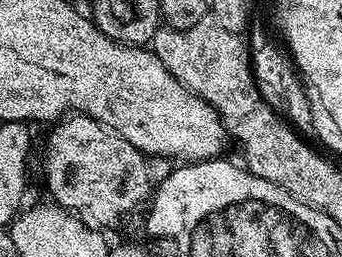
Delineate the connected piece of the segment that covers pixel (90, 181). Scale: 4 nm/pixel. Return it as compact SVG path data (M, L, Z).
M69 116L64 120L58 121L52 127L53 130L49 134L49 139L45 142L45 186L53 193L52 201L60 206L63 210L68 210L80 216L84 222L94 228L106 228L105 226L113 226L117 222L117 217L120 214L125 214L128 210L133 210L137 205L148 203L151 198L151 182L149 186L149 166L147 163L146 155L142 154L140 150L130 144L127 140L123 140L120 136L109 130L102 122L96 122L94 118L86 118L84 116Z

